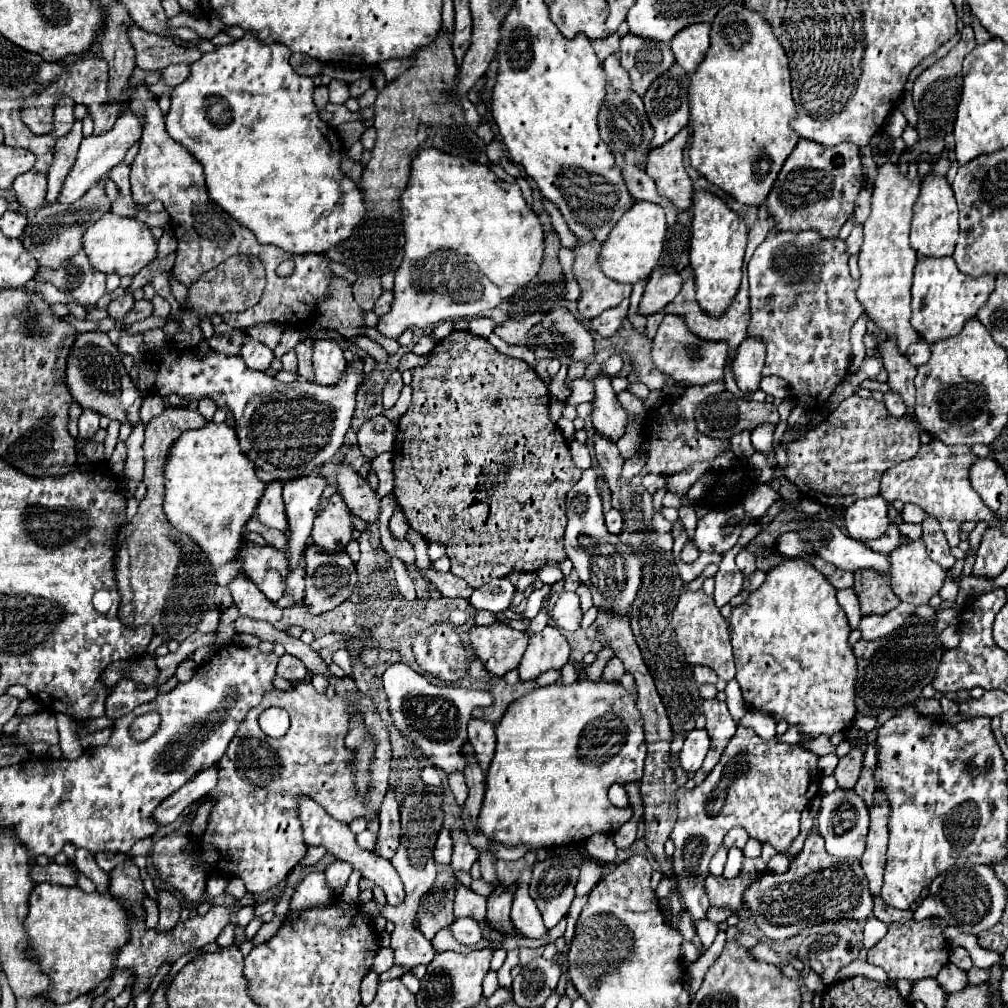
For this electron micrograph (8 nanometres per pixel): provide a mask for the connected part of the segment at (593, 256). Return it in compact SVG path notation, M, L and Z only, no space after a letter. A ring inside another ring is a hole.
M591 242L589 246L579 244L575 252L575 278L581 286L579 298L579 314L587 320L597 318L603 310L617 306L623 298L631 296L633 286L621 284L607 278L599 266L599 242Z

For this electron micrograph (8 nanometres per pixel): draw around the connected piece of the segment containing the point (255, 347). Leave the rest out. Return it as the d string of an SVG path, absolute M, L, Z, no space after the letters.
M247 338L243 348L241 348L241 356L245 356L245 362L249 368L253 370L267 370L275 358L273 350L267 348L261 342L253 342L253 338Z

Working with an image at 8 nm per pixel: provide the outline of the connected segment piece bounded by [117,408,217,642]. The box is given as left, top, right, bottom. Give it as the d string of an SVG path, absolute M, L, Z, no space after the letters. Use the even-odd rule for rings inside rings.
M167 408L161 416L153 418L145 426L145 478L147 494L139 502L139 510L131 522L123 528L119 552L117 552L117 584L123 596L121 606L131 606L131 616L127 624L141 626L151 622L155 632L165 636L165 640L183 642L191 636L201 620L203 614L215 608L213 594L217 586L215 570L209 566L207 554L197 548L193 538L185 532L179 532L169 524L163 512L163 494L165 494L165 478L163 468L169 458L171 446L175 440L187 432L203 428L207 420L197 410L187 408Z

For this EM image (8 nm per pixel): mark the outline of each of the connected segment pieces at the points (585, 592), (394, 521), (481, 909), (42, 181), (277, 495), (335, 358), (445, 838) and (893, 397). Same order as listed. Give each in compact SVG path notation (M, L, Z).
M581 583L576 590L576 594L579 596L581 609L583 612L586 612L589 608L591 608L591 606L593 606L592 595L588 586Z
M395 510L395 512L393 512L389 526L391 526L391 532L395 534L395 538L405 538L405 534L407 534L407 530L409 530L407 518L405 518L405 514L403 514L401 510Z
M457 884L457 896L455 896L455 916L469 916L477 922L487 922L487 898L475 894L473 890Z
M27 172L17 176L13 190L17 194L17 200L21 206L27 210L43 206L45 204L45 194L47 194L47 176L41 172Z
M281 482L267 484L267 490L265 490L265 494L259 502L259 508L257 508L257 518L269 528L289 532L285 504L281 498Z
M317 340L313 344L313 368L317 384L335 386L347 370L347 362L339 344L331 340Z
M443 828L437 838L437 846L435 846L435 862L451 864L451 854L453 854L453 842L451 842L449 830Z
M885 392L885 404L887 404L887 410L889 410L889 414L891 416L897 416L897 418L901 418L905 412L907 412L907 406L905 406L905 402L903 402L903 398L897 394L897 392Z

